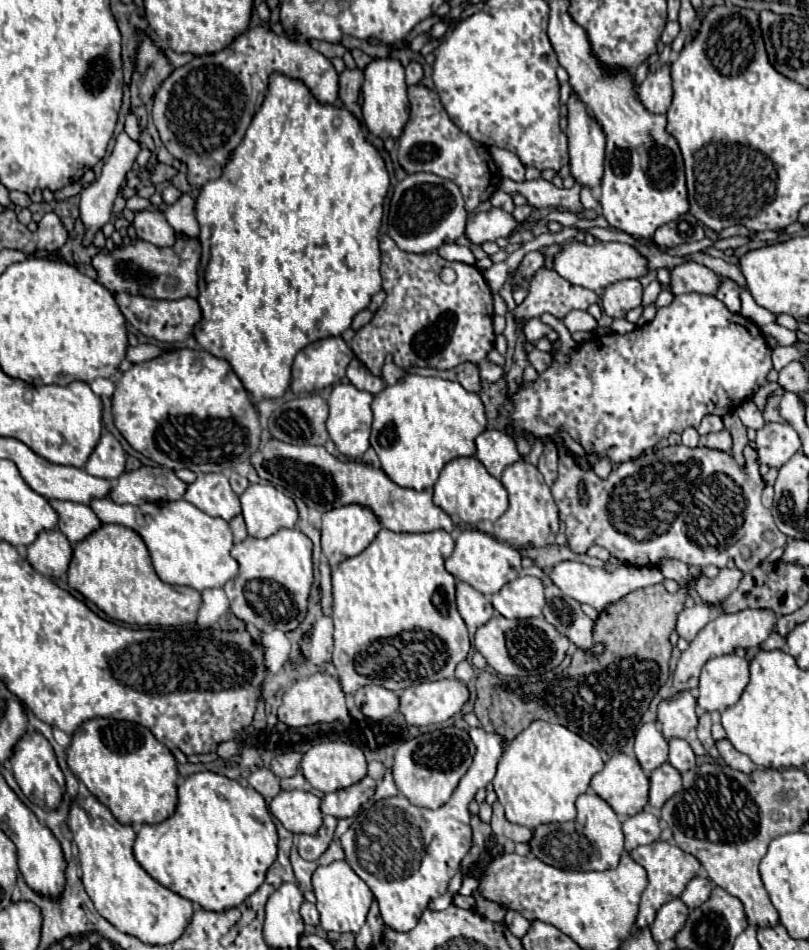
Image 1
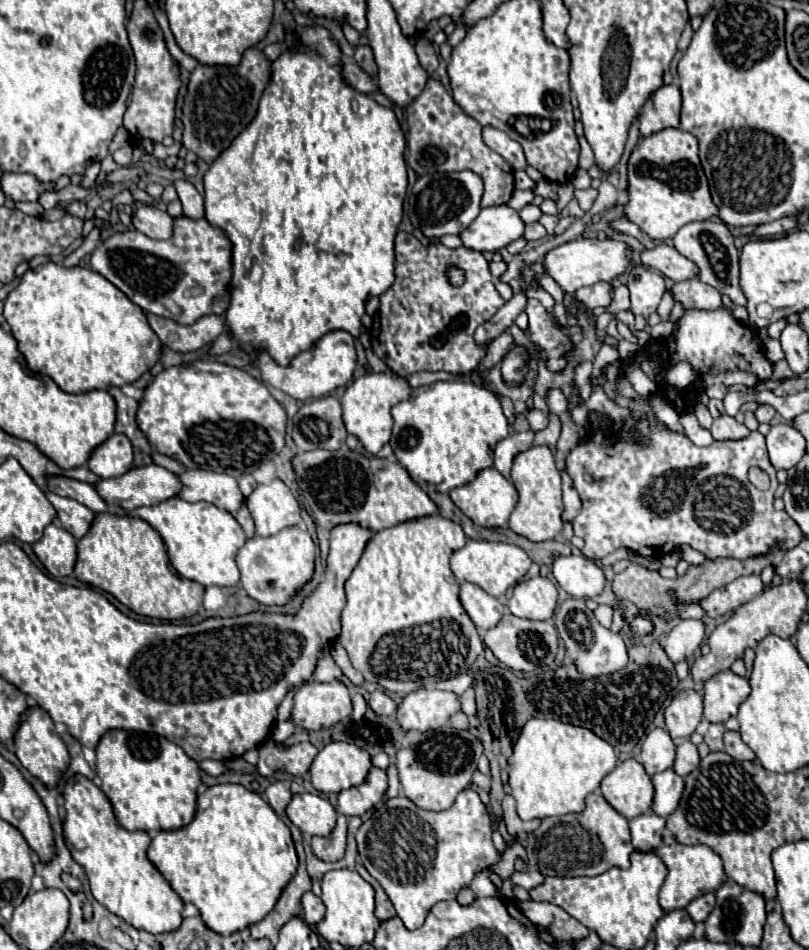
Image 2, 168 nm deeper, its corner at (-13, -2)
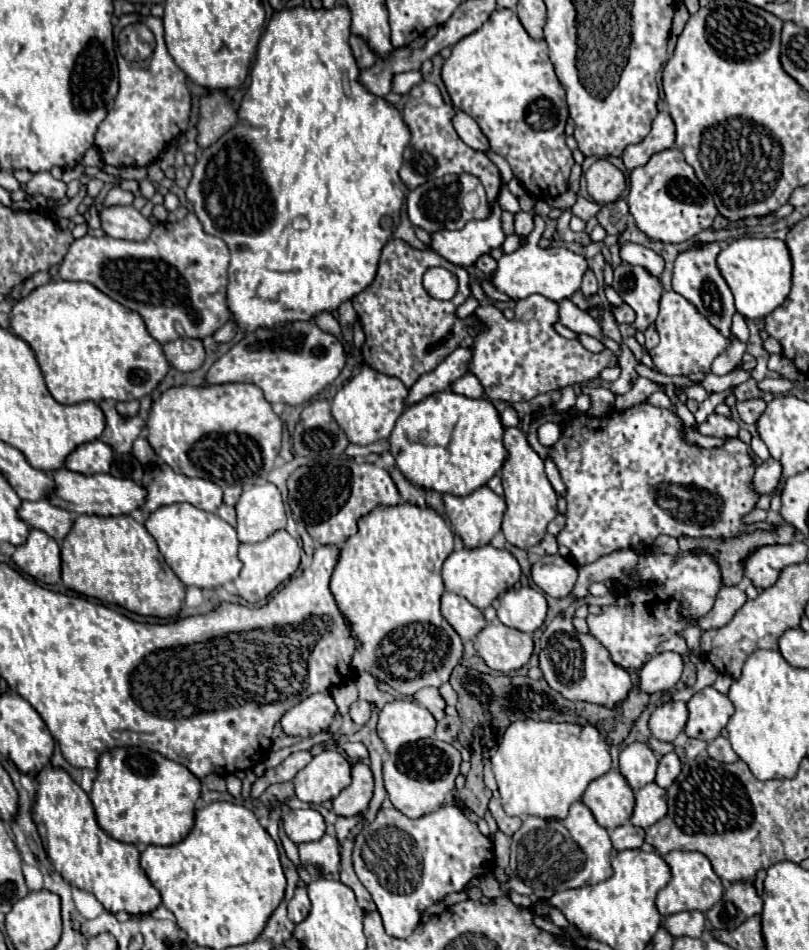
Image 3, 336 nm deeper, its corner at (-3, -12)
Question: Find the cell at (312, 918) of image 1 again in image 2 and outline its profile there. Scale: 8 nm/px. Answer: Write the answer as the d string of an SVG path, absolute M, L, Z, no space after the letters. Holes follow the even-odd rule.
M313 892L303 894L301 898L301 916L309 926L315 926L319 920L323 920L325 916L325 904L321 902L319 896L315 896Z

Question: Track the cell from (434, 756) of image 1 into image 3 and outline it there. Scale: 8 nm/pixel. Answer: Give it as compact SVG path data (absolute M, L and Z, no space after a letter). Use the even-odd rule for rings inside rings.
M435 738L405 744L397 754L389 754L383 762L383 778L391 804L409 818L421 818L435 812L453 794L459 766L461 752L453 744Z

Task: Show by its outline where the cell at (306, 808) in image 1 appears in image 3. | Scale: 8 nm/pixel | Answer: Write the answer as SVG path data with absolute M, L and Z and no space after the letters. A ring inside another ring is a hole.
M287 808L283 812L283 828L295 844L315 842L325 834L325 820L313 808L305 808L305 810Z

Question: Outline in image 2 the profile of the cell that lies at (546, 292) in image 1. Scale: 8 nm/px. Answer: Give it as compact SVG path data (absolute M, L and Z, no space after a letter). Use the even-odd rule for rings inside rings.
M597 282L595 286L587 286L587 288L581 288L575 298L579 302L583 302L585 306L589 308L597 308L597 306L603 306L607 308L611 304L611 284L607 282Z

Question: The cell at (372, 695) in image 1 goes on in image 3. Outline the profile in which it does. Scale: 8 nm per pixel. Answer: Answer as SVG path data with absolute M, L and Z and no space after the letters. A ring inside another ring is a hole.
M357 700L357 702L353 702L353 704L351 704L349 714L351 714L351 718L353 718L353 722L355 722L355 724L363 726L363 724L371 718L371 704L369 704L369 702L365 702L365 700Z

